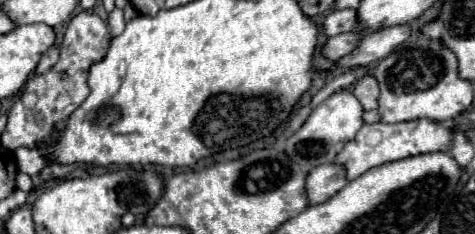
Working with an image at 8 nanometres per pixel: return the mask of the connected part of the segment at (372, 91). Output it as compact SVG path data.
M372 76L360 78L352 90L350 90L362 104L364 110L374 110L376 108L376 98L378 98L378 82Z

